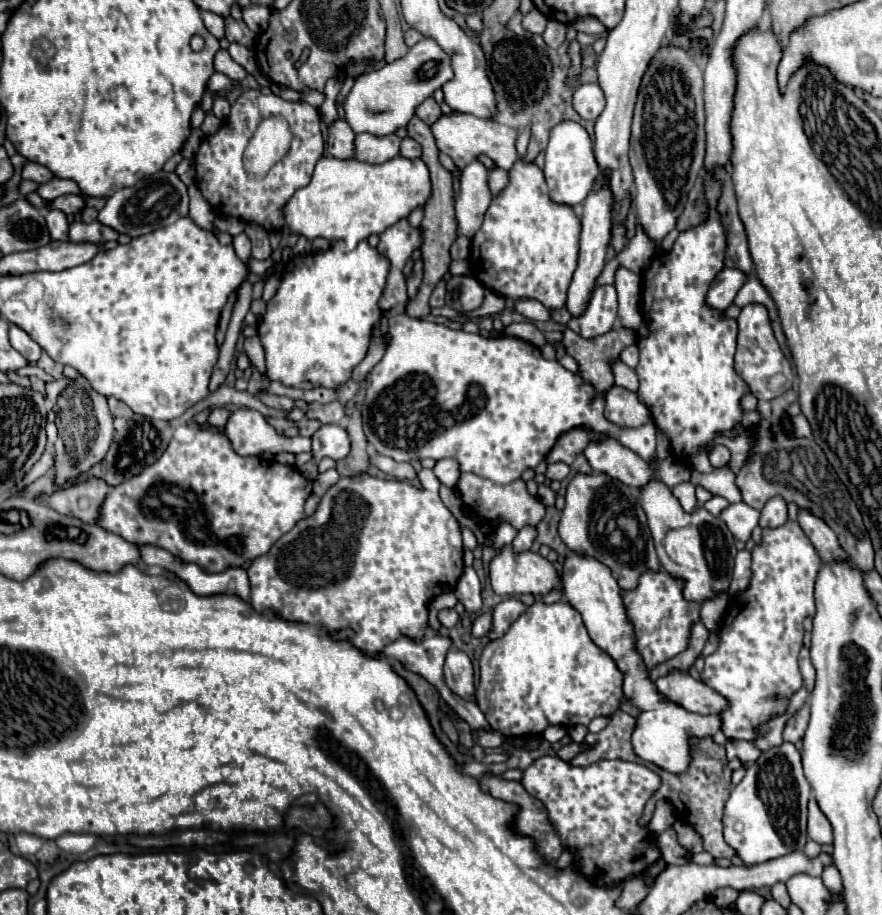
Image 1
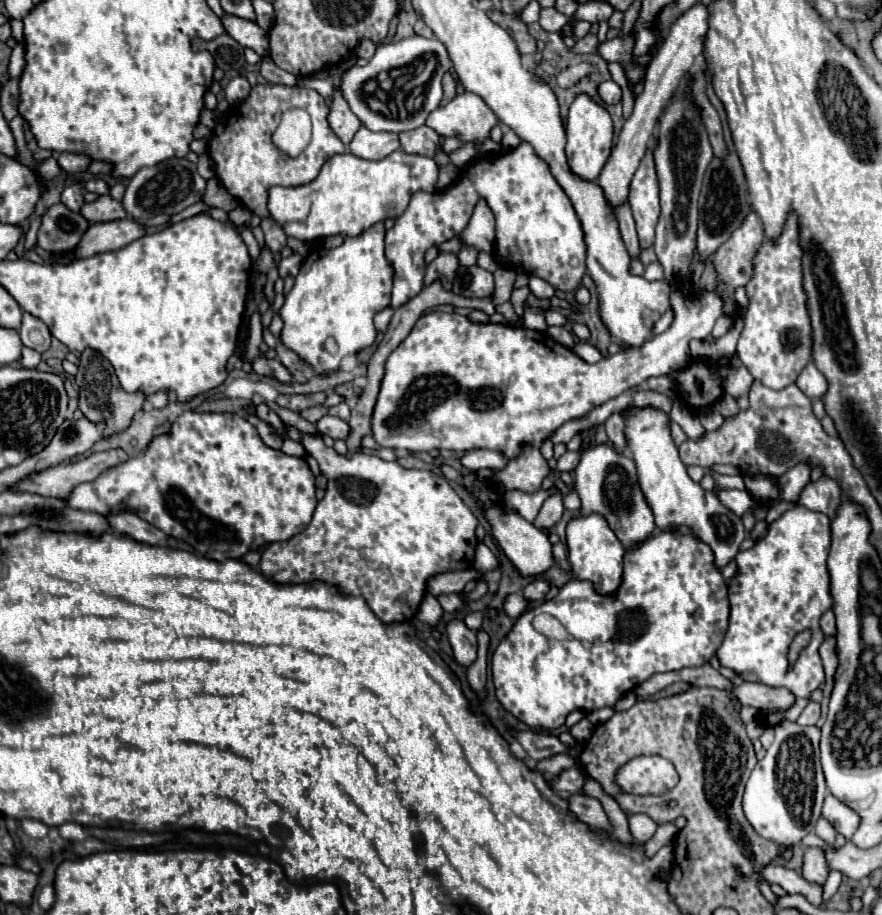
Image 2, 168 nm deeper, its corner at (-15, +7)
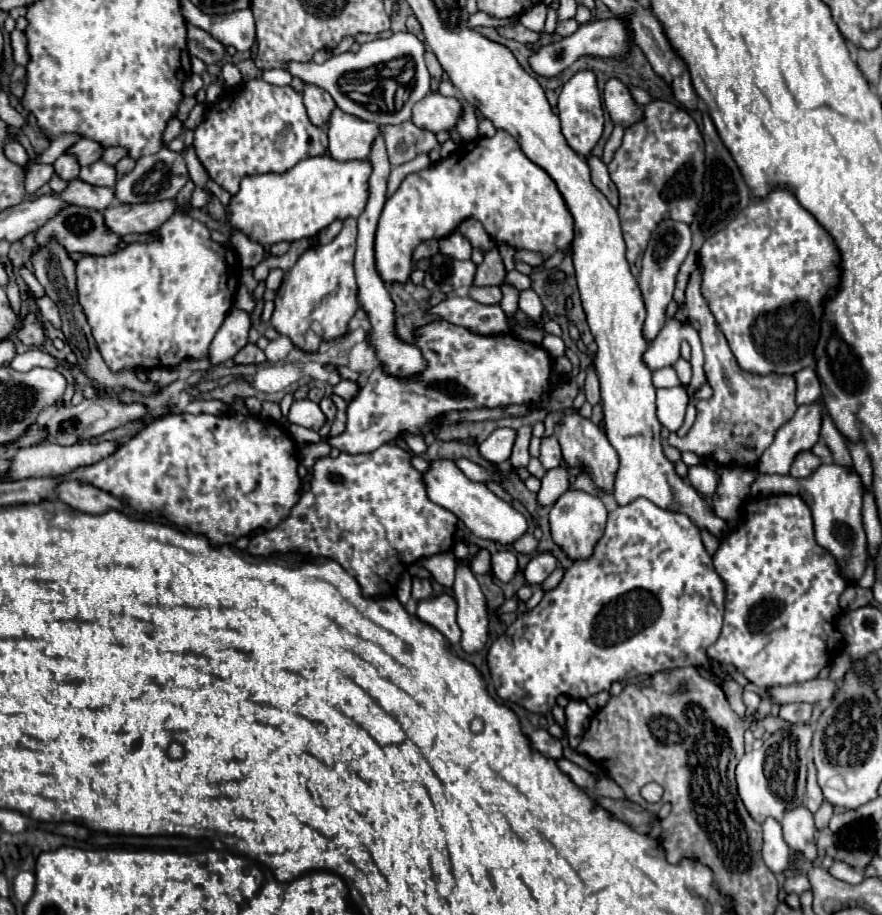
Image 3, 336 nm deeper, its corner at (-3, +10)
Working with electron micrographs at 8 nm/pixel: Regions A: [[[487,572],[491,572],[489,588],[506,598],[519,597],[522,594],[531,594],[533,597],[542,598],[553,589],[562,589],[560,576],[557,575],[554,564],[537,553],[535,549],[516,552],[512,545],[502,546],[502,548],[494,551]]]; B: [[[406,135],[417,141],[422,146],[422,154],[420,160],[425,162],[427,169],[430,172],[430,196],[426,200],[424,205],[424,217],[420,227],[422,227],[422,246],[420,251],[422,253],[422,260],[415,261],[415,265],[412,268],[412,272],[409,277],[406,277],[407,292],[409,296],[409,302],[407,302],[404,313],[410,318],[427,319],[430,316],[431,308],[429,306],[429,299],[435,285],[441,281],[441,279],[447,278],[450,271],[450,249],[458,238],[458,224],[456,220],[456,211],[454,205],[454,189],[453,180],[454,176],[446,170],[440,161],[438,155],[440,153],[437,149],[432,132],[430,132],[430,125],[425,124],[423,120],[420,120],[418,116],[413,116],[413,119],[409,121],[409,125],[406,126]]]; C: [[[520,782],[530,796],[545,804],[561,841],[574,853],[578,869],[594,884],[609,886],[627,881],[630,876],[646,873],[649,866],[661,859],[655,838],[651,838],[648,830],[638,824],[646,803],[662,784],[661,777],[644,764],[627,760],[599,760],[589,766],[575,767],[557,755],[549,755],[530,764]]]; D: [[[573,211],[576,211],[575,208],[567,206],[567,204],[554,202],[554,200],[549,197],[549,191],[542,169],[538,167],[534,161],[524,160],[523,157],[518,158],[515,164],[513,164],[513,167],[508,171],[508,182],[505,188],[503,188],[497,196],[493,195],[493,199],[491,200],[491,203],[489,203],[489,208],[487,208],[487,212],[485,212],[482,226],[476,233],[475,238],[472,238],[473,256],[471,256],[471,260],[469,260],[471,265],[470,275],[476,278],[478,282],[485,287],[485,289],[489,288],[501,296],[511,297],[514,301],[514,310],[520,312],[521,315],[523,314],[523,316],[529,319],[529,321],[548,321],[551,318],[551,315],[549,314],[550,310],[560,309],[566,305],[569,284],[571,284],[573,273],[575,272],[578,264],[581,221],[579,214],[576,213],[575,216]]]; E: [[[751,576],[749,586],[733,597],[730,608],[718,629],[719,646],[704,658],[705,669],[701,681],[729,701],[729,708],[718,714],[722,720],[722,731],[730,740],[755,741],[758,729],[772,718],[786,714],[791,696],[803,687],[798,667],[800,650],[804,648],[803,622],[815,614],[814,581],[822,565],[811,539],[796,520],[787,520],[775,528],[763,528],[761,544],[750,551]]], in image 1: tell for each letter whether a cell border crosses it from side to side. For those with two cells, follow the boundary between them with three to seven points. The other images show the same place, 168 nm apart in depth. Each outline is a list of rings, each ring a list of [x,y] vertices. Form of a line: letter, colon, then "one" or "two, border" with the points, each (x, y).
A: one
B: two, border (422, 260), (423, 272), (420, 284), (415, 295), (409, 299)
C: one
D: two, border (515, 301), (518, 297), (531, 297), (538, 299), (549, 310)
E: one

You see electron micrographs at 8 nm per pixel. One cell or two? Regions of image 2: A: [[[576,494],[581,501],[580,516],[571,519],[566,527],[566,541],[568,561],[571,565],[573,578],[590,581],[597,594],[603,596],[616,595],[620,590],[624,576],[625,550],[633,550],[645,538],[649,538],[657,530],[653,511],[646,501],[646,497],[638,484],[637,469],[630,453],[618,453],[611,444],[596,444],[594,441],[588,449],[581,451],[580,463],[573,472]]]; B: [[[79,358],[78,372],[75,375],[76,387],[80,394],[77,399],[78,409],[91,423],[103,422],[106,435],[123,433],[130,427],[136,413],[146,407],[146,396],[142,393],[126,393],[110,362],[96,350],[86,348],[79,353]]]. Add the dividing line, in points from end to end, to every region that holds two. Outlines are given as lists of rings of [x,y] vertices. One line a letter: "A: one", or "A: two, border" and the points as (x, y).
A: two, border (580, 515), (599, 514), (625, 549)
B: one

